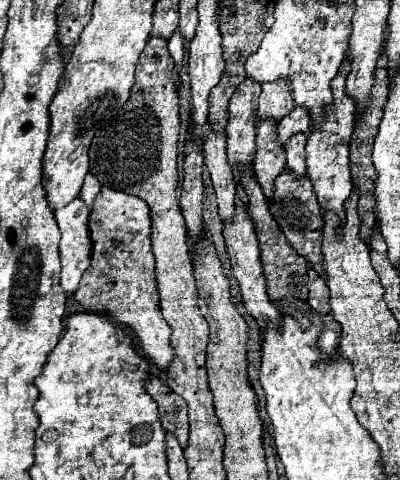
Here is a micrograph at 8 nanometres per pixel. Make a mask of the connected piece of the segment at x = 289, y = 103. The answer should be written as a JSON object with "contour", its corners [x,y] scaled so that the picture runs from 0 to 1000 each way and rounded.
{"contour":[[[685,167],[685,171],[655,175],[655,196],[645,208],[645,250],[680,246],[695,254],[735,221],[740,217],[725,192],[725,175],[715,175],[715,167]]]}

